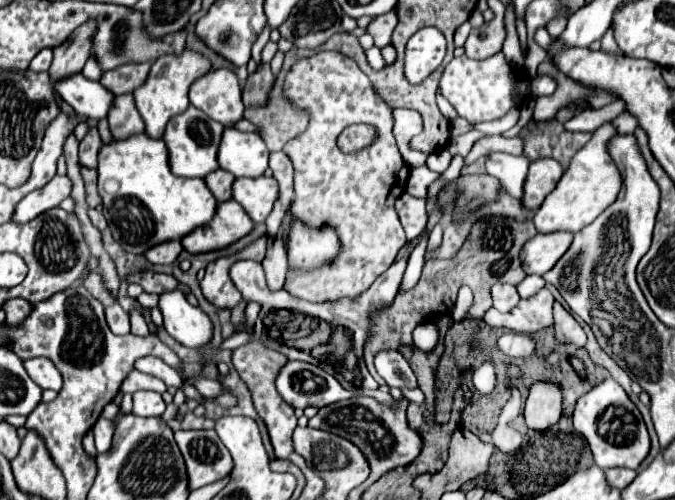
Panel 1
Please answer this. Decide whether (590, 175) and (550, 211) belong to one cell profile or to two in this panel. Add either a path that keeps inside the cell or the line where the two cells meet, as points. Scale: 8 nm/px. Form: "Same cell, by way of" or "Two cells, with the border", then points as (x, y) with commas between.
Same cell, by way of (573, 207)

